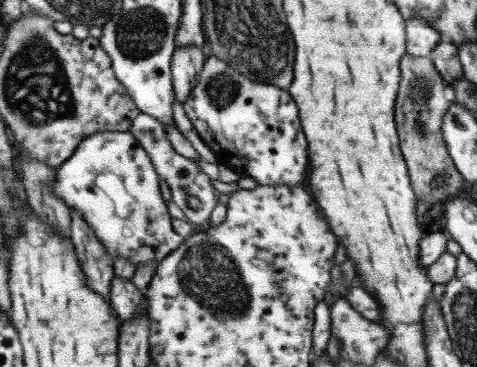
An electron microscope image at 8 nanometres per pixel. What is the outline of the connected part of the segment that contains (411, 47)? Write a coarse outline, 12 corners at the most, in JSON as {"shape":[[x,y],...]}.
{"shape":[[405,20],[405,52],[428,57],[443,39],[427,20]]}

